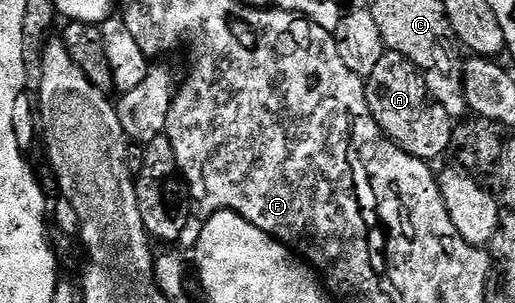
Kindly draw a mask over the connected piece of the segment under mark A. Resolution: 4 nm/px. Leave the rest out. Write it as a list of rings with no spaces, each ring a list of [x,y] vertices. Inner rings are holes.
[[[384,50],[373,73],[366,76],[365,86],[369,113],[377,121],[383,134],[402,151],[415,159],[432,161],[431,159],[437,158],[438,155],[452,150],[453,121],[449,113],[445,113],[445,109],[441,109],[441,105],[432,99],[418,69],[401,53]]]

